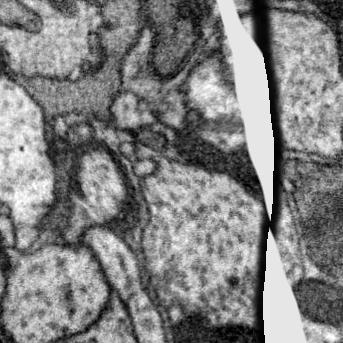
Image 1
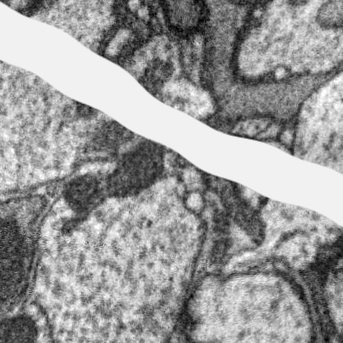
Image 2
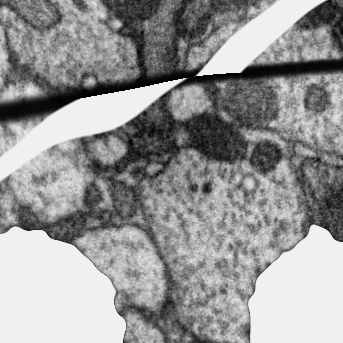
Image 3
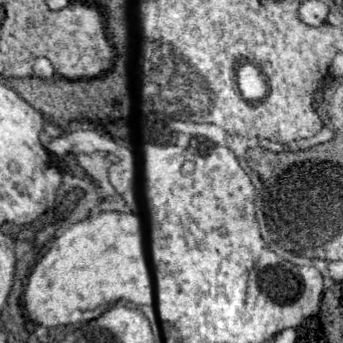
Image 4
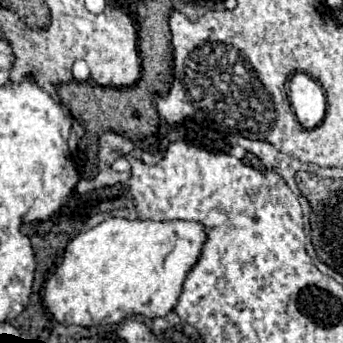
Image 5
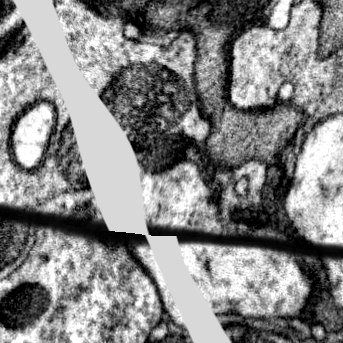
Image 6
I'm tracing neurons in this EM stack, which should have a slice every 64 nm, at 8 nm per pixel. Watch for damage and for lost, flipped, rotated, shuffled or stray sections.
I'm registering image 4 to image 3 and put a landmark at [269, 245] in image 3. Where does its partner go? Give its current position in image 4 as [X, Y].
[215, 225]

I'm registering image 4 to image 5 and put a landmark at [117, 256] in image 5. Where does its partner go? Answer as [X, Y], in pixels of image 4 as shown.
[105, 247]

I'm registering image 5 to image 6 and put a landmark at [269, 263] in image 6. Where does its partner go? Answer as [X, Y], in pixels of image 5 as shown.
[91, 268]

